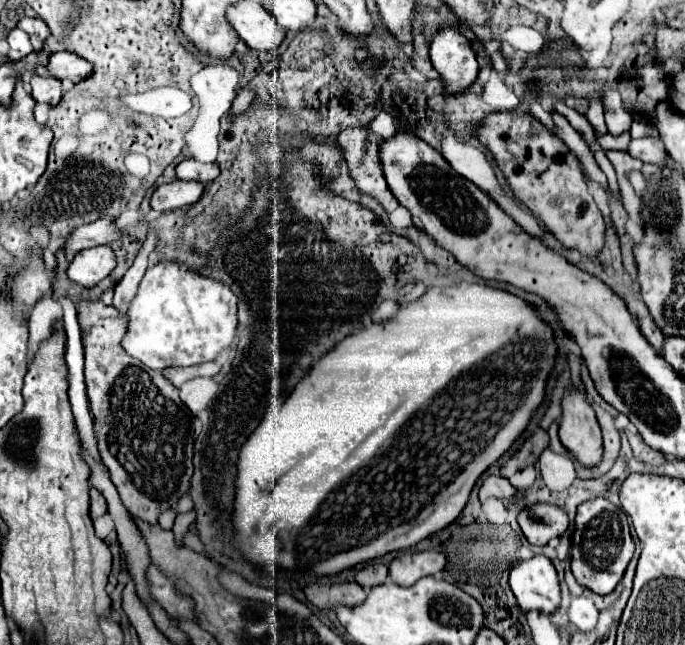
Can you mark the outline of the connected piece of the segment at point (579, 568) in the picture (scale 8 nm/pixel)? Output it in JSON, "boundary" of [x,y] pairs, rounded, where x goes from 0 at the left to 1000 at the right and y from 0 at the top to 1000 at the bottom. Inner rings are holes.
{"boundary":[[[877,771],[845,783],[839,802],[839,823],[834,833],[834,885],[845,907],[857,910],[872,922],[889,922],[907,901],[924,864],[924,854],[927,842],[918,829],[915,798],[907,786]]]}

